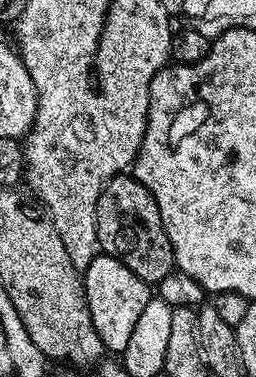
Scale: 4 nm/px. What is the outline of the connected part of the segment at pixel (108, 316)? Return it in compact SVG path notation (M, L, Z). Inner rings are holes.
M98 252L91 264L87 264L83 281L91 320L95 324L95 332L99 332L99 340L110 355L123 355L127 344L130 343L131 332L150 300L150 283L139 280L139 276L135 276L135 272L127 268L127 264L104 252Z

